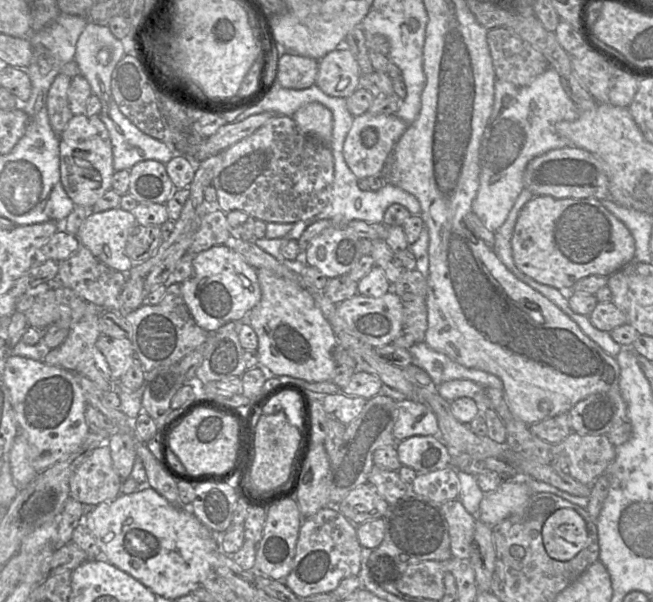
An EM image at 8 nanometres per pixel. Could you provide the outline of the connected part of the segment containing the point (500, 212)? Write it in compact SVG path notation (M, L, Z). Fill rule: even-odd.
M552 67L524 87L496 78L493 111L485 127L479 151L479 187L472 202L472 211L490 231L495 232L504 223L523 190L523 174L527 163L549 150L574 146L560 136L554 126L559 121L573 121L580 113Z

